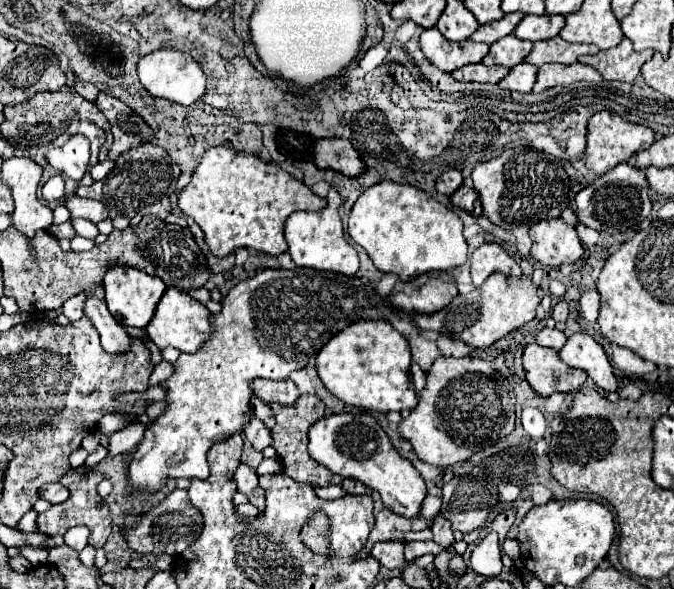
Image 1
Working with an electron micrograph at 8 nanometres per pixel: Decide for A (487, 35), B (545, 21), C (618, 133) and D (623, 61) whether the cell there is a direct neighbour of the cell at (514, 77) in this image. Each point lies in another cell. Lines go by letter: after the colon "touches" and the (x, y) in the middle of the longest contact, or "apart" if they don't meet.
A: apart
B: apart
C: apart
D: apart

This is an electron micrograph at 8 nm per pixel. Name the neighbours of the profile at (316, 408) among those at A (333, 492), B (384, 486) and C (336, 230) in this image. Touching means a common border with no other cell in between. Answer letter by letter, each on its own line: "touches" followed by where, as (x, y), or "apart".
A: touches (319, 486)
B: touches (308, 450)
C: apart

